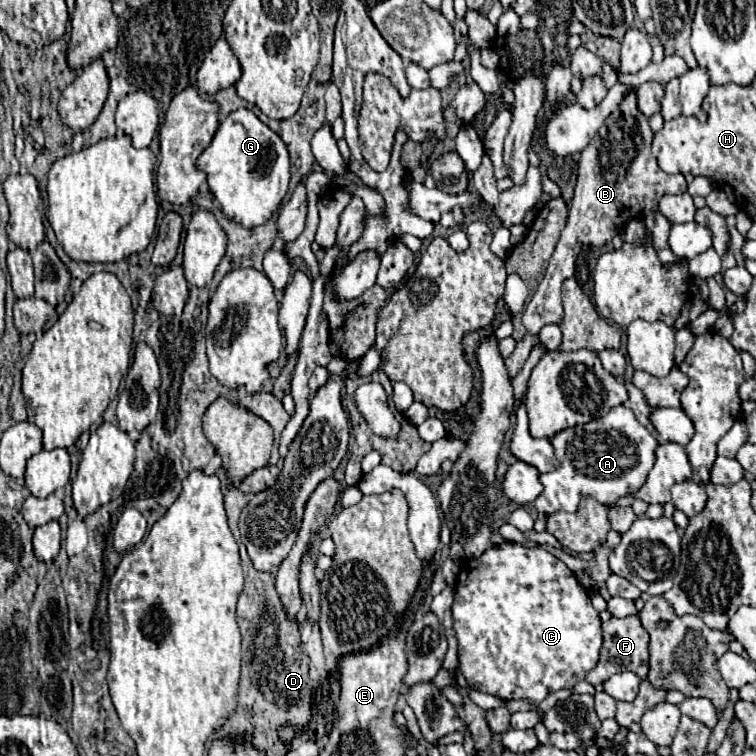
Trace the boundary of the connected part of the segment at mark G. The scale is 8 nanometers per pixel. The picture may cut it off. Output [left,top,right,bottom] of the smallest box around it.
[195,109,289,229]

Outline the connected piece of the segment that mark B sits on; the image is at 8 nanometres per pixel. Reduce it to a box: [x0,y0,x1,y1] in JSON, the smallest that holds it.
[505,91,687,377]

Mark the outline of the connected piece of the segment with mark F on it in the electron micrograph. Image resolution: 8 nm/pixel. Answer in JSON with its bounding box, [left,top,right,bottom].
[587,615,649,687]

